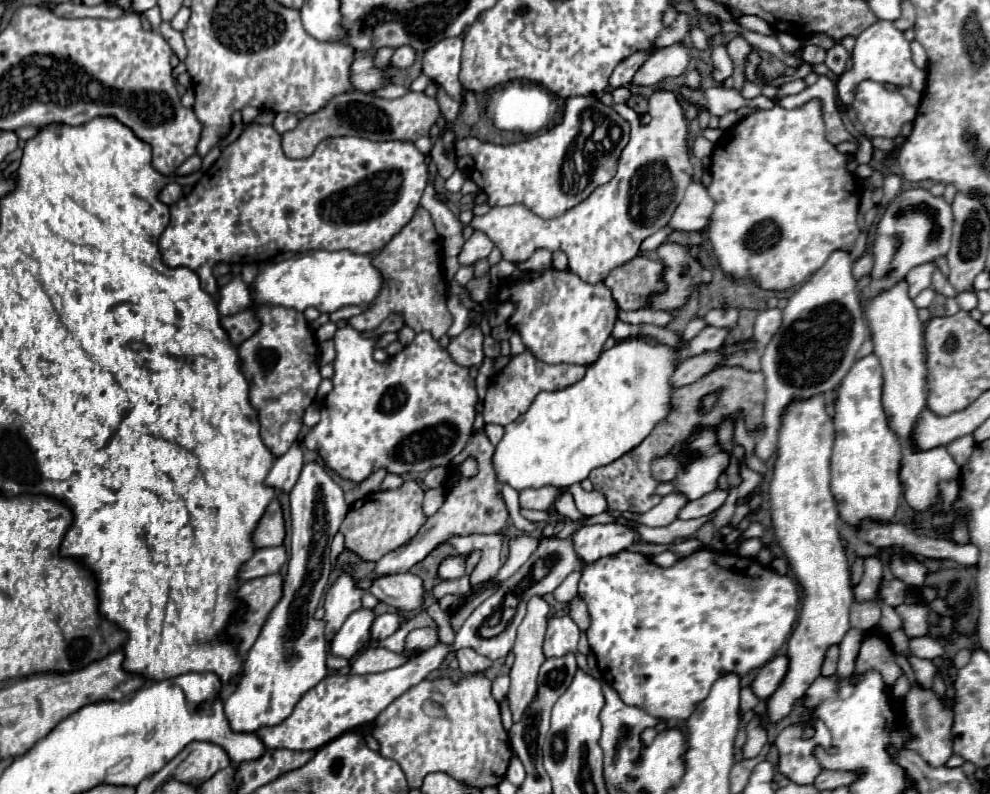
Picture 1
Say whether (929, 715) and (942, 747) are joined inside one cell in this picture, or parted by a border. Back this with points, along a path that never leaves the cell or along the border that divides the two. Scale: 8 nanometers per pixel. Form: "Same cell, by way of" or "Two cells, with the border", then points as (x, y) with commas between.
Same cell, by way of (935, 732)

